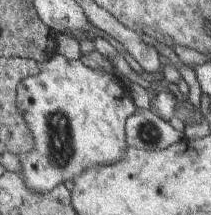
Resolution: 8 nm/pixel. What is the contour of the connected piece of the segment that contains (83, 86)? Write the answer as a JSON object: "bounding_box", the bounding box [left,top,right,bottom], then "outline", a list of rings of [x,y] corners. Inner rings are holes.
{"bounding_box":[18,54,135,193],"outline":[[[61,54],[49,57],[42,63],[39,75],[27,77],[18,88],[18,108],[21,110],[31,133],[34,133],[35,148],[29,153],[19,155],[25,185],[31,193],[47,193],[66,181],[75,181],[83,171],[95,165],[113,165],[119,163],[128,148],[124,125],[129,115],[135,113],[135,103],[131,93],[119,83],[112,73],[94,70],[85,66],[81,60],[67,60]]]}

